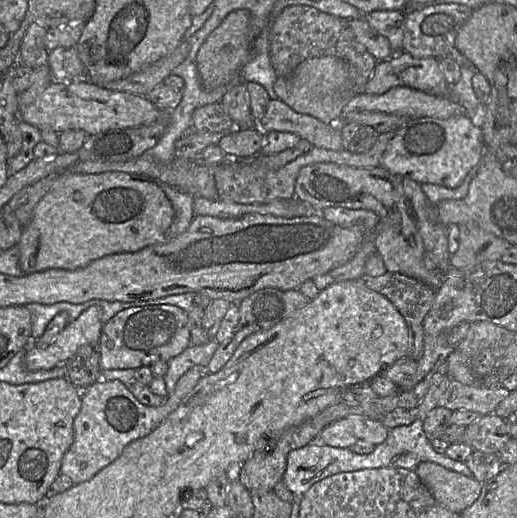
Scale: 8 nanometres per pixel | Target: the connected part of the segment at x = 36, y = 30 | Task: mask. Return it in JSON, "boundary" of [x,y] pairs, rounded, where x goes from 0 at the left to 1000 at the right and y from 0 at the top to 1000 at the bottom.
{"boundary":[[[62,44],[48,64],[31,124],[56,129],[62,135],[93,125],[95,97],[87,91],[91,54],[77,44]]]}

